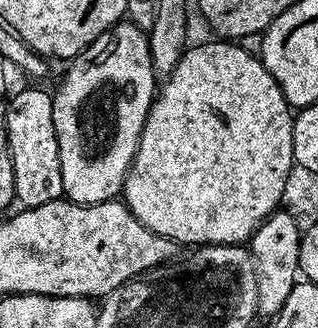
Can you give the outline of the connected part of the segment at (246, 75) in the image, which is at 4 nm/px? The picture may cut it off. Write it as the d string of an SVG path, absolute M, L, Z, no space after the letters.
M211 39L203 45L191 45L182 54L176 71L161 82L155 99L150 104L148 119L144 123L144 131L140 135L140 143L136 147L136 155L132 159L130 169L126 172L126 183L122 187L121 196L126 206L136 215L144 227L156 231L156 235L164 235L178 242L182 247L199 245L241 245L249 242L250 236L264 223L264 219L279 208L282 196L287 196L285 180L289 171L295 166L292 151L292 127L294 118L292 106L284 99L276 79L264 67L261 56L254 56L241 49L238 43L230 39Z

